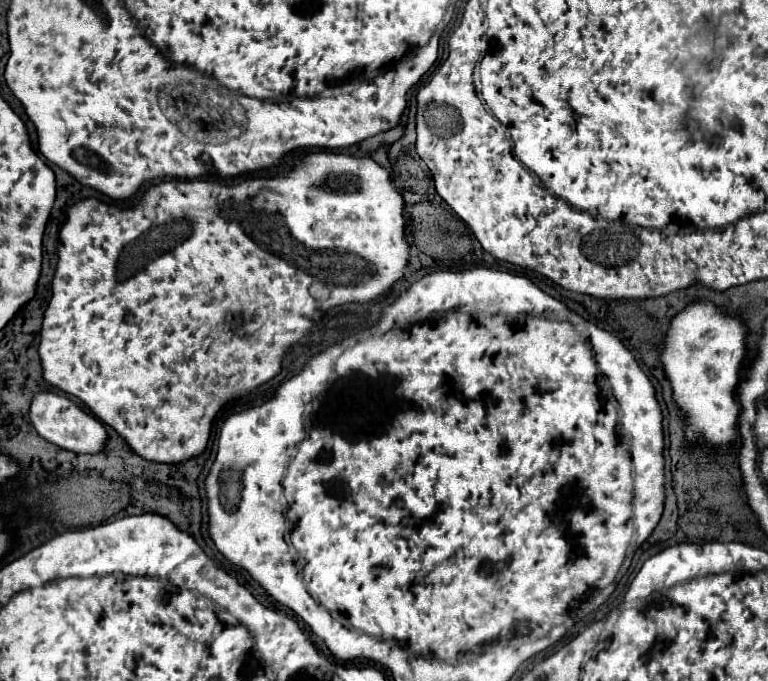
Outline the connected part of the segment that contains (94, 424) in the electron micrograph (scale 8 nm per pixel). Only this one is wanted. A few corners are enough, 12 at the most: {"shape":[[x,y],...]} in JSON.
{"shape":[[40,392],[30,420],[42,438],[76,454],[100,454],[100,420],[54,392]]}

